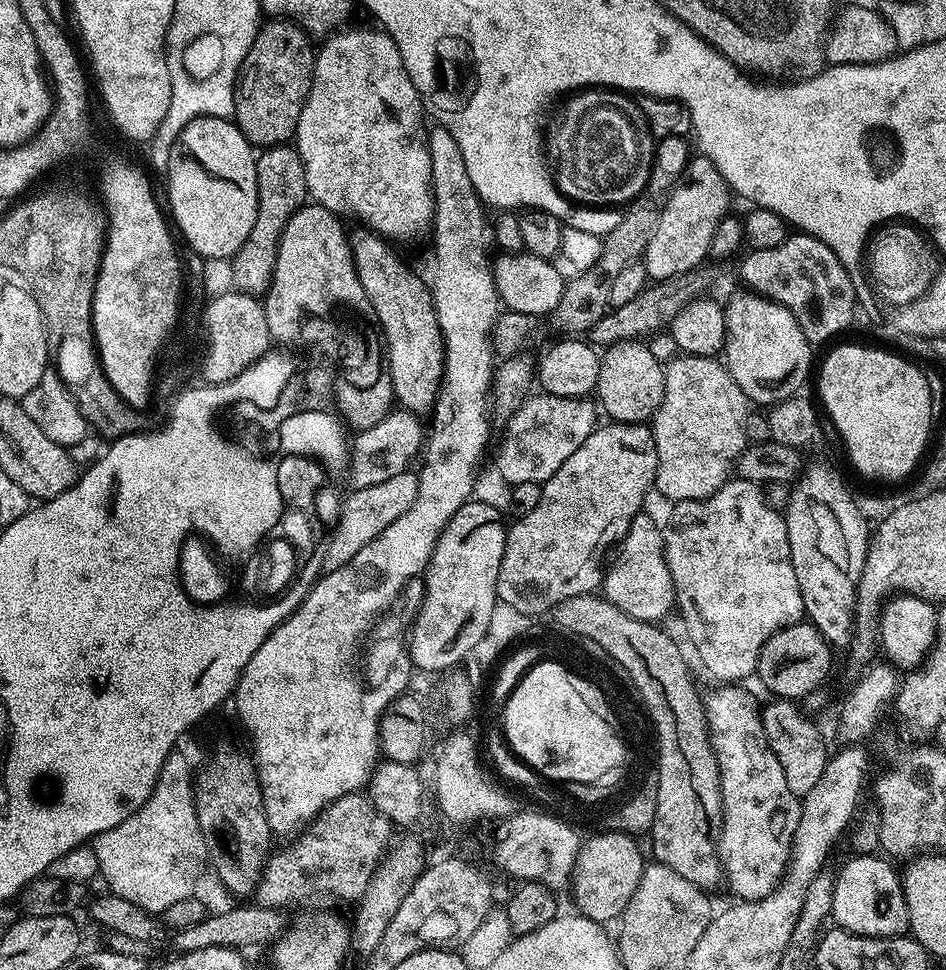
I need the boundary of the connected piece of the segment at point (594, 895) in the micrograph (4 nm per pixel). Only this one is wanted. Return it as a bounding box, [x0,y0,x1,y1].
[571,831,646,925]

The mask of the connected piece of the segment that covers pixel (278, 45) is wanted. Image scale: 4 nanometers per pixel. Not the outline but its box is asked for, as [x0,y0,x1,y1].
[234,18,316,149]

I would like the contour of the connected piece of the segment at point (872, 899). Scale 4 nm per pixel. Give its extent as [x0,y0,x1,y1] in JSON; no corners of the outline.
[831,855,909,936]

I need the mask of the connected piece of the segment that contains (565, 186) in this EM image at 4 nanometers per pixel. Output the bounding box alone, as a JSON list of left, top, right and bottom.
[549,88,655,206]

